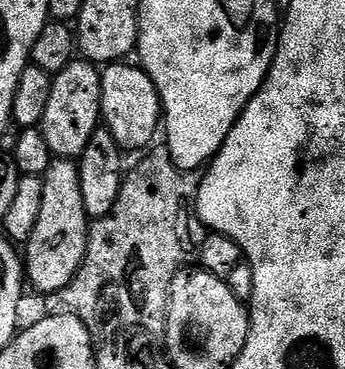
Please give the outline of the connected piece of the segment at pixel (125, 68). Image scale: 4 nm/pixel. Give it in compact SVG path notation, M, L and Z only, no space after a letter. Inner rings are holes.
M117 62L107 65L101 71L100 85L102 86L100 103L102 124L108 132L114 134L114 142L118 142L118 146L125 153L136 151L139 153L147 149L153 143L151 140L155 138L156 131L159 133L162 128L160 95L152 79L135 63Z

